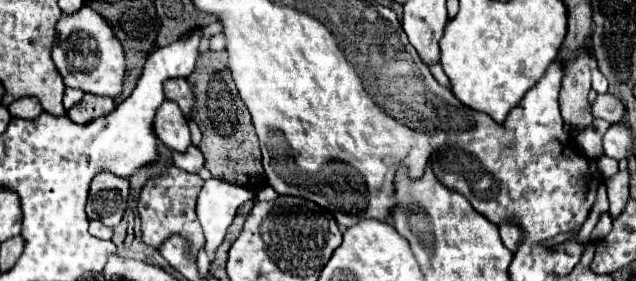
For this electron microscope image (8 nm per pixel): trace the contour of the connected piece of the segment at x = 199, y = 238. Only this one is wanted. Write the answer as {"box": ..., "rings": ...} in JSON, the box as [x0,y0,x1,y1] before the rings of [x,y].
{"box":[140,166,204,256],"rings":[[[170,166],[164,176],[146,182],[140,194],[140,218],[142,218],[142,238],[148,246],[158,248],[168,236],[182,234],[192,242],[190,254],[196,256],[196,252],[204,246],[204,234],[202,226],[196,216],[196,198],[200,194],[204,180],[198,174],[190,174],[184,170],[178,170],[176,166]]]}

